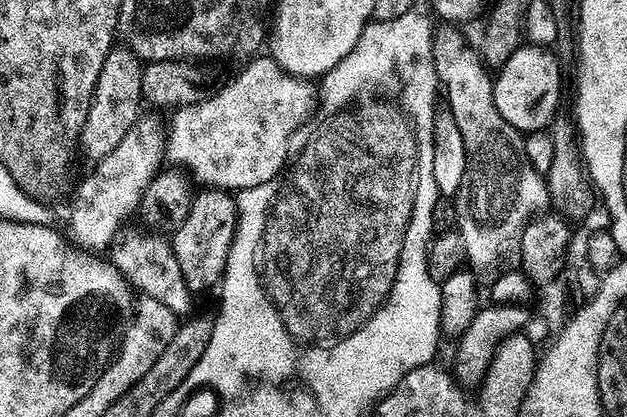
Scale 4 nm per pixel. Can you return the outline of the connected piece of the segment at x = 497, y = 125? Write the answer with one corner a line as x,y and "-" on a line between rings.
445,28
447,29
441,29
435,37
435,73
439,77
439,88
442,96
447,96
446,112
453,115
453,123
457,123
457,127
461,129
461,139
465,142
465,175
463,176
463,182
457,194
457,230
465,243
466,262
474,269
476,274
482,275
482,273
487,272
490,274
492,271
500,268
499,261
505,260
510,253
511,256
518,254
519,248
521,247
522,232
525,231
527,222
535,214
548,208
549,194
547,192
547,183
544,174
537,172
529,163
529,159
525,159
525,147
523,146
524,134
515,129
513,123
505,123
505,118
497,112
497,103
493,103
493,77
490,72
487,74
486,67
488,68
488,66
484,64
478,52
472,46
471,49
467,46
466,39
455,30
458,28

